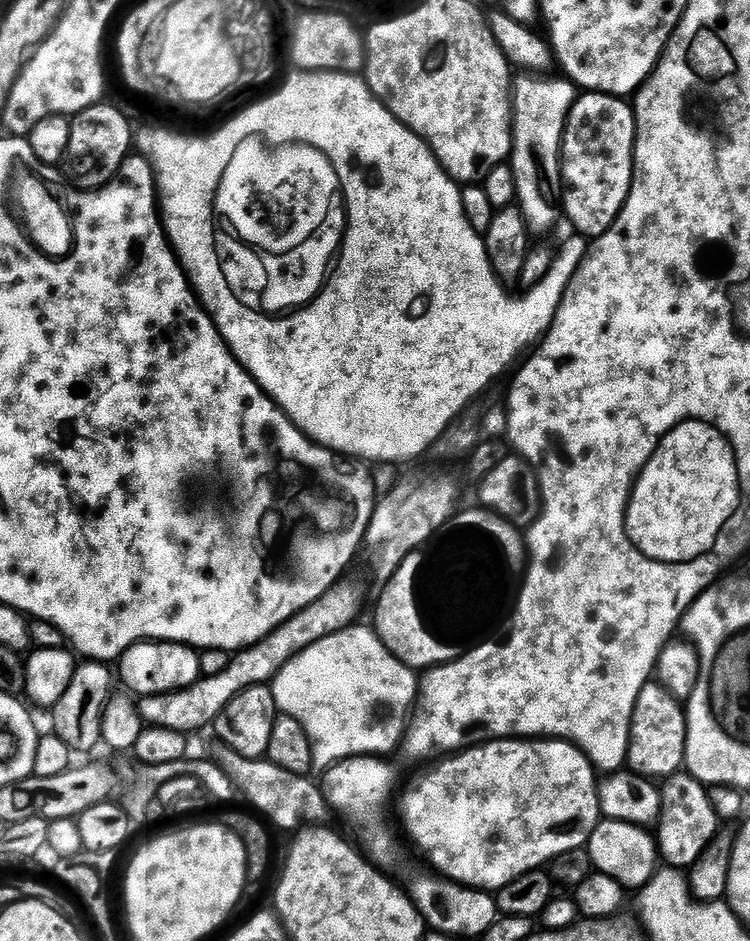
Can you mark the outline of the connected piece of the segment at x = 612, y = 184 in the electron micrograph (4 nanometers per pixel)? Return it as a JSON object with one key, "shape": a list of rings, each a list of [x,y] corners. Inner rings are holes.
{"shape":[[[585,91],[583,94],[577,95],[576,102],[573,104],[568,121],[564,127],[564,145],[560,151],[562,157],[560,162],[560,174],[562,177],[562,212],[568,215],[570,223],[576,227],[575,231],[585,238],[595,238],[606,234],[606,230],[610,230],[612,223],[618,218],[618,214],[624,208],[626,198],[632,189],[632,179],[638,175],[636,171],[636,109],[627,99],[619,96],[607,96],[604,92]]]}

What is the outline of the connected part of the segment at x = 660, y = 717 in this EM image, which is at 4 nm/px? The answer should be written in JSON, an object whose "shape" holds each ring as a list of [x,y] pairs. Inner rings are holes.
{"shape":[[[650,682],[638,694],[638,702],[634,706],[632,725],[630,726],[630,742],[628,743],[627,767],[637,776],[645,776],[653,782],[664,782],[677,775],[685,767],[684,755],[688,741],[688,717],[681,701],[675,700],[658,682]]]}

